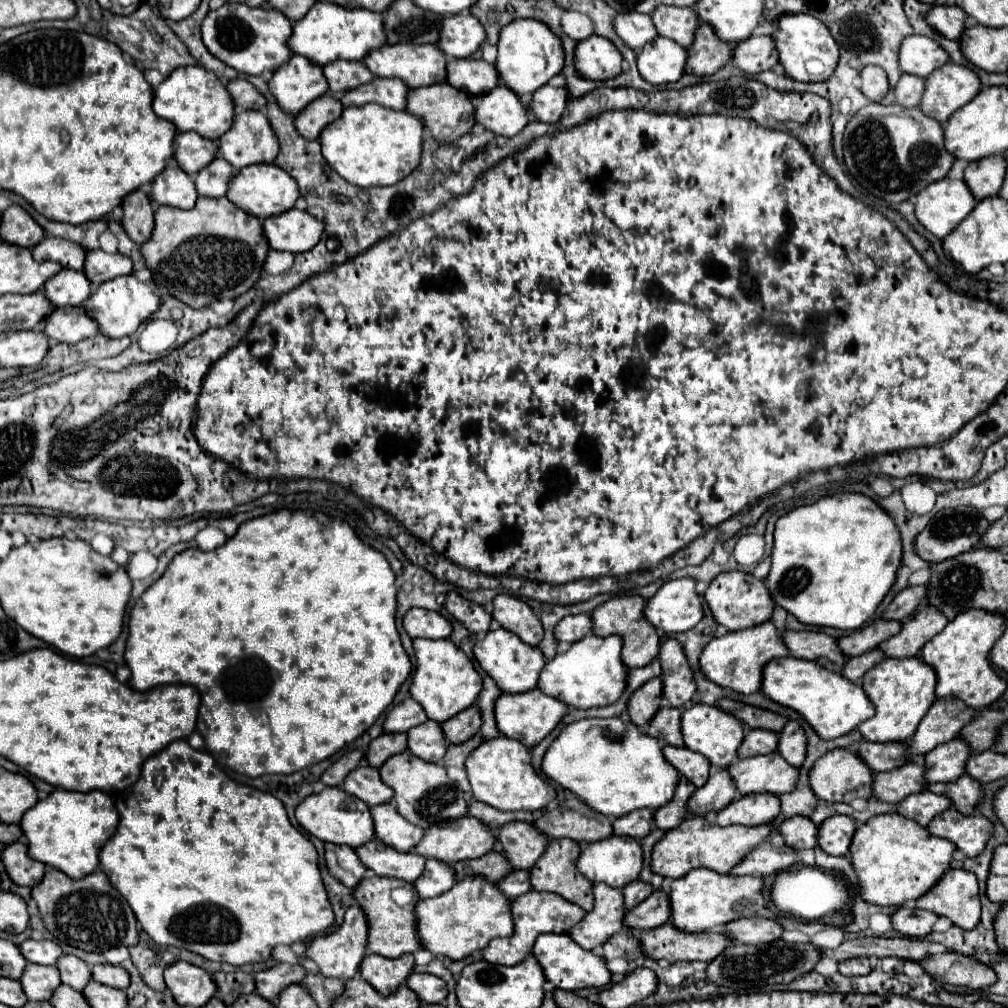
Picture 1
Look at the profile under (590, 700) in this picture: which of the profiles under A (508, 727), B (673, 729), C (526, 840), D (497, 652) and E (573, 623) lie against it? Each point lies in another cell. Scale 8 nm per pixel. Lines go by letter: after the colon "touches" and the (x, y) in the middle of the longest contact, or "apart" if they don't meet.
A: touches (551, 698)
B: apart
C: apart
D: touches (539, 673)
E: touches (582, 637)

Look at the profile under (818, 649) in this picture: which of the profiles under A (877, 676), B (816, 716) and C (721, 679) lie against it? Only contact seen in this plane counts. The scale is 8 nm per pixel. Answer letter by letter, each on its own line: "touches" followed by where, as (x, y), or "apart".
A: apart
B: touches (814, 662)
C: touches (783, 644)

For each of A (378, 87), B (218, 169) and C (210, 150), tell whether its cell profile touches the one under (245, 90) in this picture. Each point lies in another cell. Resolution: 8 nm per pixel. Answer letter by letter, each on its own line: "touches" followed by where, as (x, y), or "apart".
A: apart
B: apart
C: apart

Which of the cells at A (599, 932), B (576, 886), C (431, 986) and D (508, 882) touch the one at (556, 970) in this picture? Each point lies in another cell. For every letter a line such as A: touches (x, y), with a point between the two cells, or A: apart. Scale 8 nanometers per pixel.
A: touches (577, 944)
B: apart
C: apart
D: apart

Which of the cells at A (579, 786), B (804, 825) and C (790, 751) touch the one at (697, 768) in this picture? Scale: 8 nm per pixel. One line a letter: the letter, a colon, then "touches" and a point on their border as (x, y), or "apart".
A: touches (666, 761)
B: apart
C: apart

